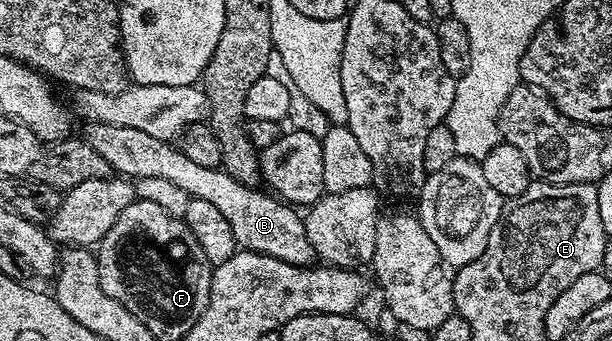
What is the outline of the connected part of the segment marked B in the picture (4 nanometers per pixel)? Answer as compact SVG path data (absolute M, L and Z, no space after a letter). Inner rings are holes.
M88 122L85 127L82 131L84 141L106 159L106 164L110 164L117 175L129 180L146 176L162 177L162 180L171 180L182 188L189 198L214 204L214 208L218 208L218 212L222 212L230 223L230 232L234 232L239 249L274 256L295 266L313 265L316 253L306 236L304 219L289 203L271 193L263 194L263 189L244 186L223 168L202 168L202 164L194 164L194 160L188 159L172 142L158 140L158 136L150 136L139 128L118 128L114 124L101 122Z

